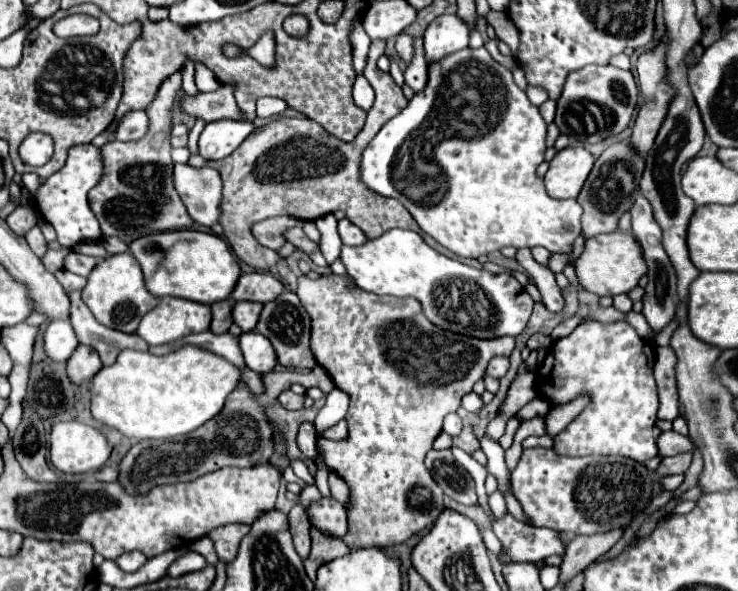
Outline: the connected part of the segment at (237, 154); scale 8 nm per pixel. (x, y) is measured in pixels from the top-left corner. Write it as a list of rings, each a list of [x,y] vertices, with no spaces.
[[[385,41],[371,43],[369,59],[367,59],[367,67],[363,75],[375,89],[375,103],[371,111],[367,113],[365,127],[353,139],[353,143],[351,141],[345,143],[329,135],[319,123],[307,117],[303,119],[281,117],[273,123],[267,123],[255,129],[229,157],[221,161],[205,161],[199,155],[189,157],[189,165],[193,167],[209,165],[221,173],[223,213],[221,213],[219,223],[225,229],[225,237],[233,253],[243,263],[259,271],[267,271],[283,259],[279,251],[265,249],[263,245],[259,245],[251,233],[251,227],[257,221],[263,221],[265,217],[285,215],[285,213],[301,217],[301,219],[317,219],[327,213],[345,211],[347,219],[355,223],[369,239],[381,237],[385,231],[399,227],[399,229],[409,229],[409,231],[419,233],[427,241],[427,245],[435,249],[441,247],[435,239],[431,239],[427,233],[419,229],[411,213],[397,199],[387,199],[369,191],[359,179],[359,161],[361,161],[361,151],[365,149],[365,143],[369,143],[377,135],[377,131],[389,119],[401,113],[401,109],[405,109],[407,105],[407,99],[403,97],[401,87],[395,85],[391,73],[385,73],[377,67],[377,59],[383,55],[383,51],[385,51]]]

